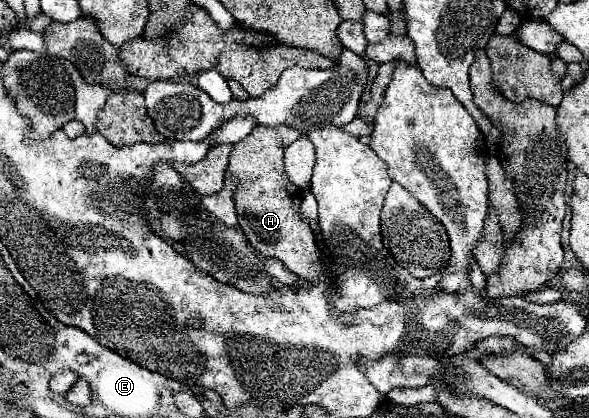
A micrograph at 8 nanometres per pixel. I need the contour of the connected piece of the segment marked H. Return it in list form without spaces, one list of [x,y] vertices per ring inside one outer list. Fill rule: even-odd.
[[[257,126],[241,142],[233,144],[229,158],[229,172],[237,178],[235,208],[239,226],[243,228],[251,246],[265,258],[281,260],[293,274],[313,284],[323,280],[323,260],[317,238],[311,226],[301,216],[299,188],[287,178],[283,166],[283,152],[289,144],[301,138],[297,128],[289,126]]]

